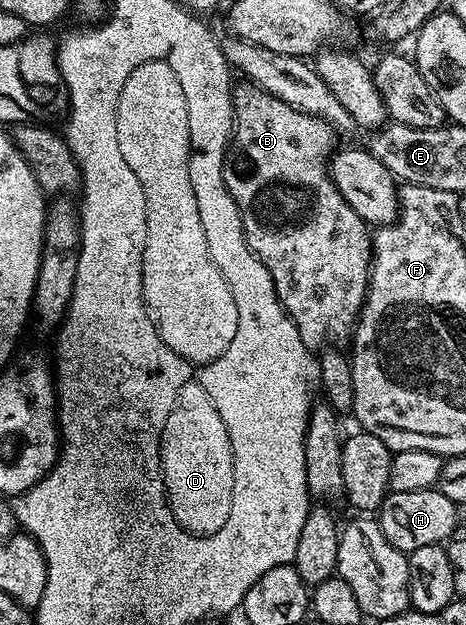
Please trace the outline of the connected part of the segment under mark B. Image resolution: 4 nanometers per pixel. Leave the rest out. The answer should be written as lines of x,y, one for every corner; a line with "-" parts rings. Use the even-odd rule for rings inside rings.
236,84
233,89
235,131
231,134
223,174
243,217
247,246
265,263
279,302
293,319
297,331
301,331
301,339
308,349
319,351
339,343
335,341
346,342
354,334
355,322
367,302
373,233
331,179
329,158
337,149
337,130
328,121
295,110
259,85
244,84

